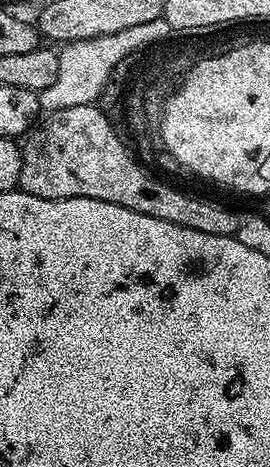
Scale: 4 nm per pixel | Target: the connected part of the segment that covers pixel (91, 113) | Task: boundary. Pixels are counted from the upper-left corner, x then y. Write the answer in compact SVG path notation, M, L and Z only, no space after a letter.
M96 103L48 113L27 134L28 142L23 142L19 188L30 195L55 201L67 197L102 199L154 219L166 219L166 223L178 223L178 227L206 231L206 235L231 237L235 234L238 217L226 206L207 201L204 197L195 197L192 193L183 193L159 181L154 174L147 173L139 165L141 162L134 156L133 150L124 146L123 139L116 134L108 117L111 116Z

